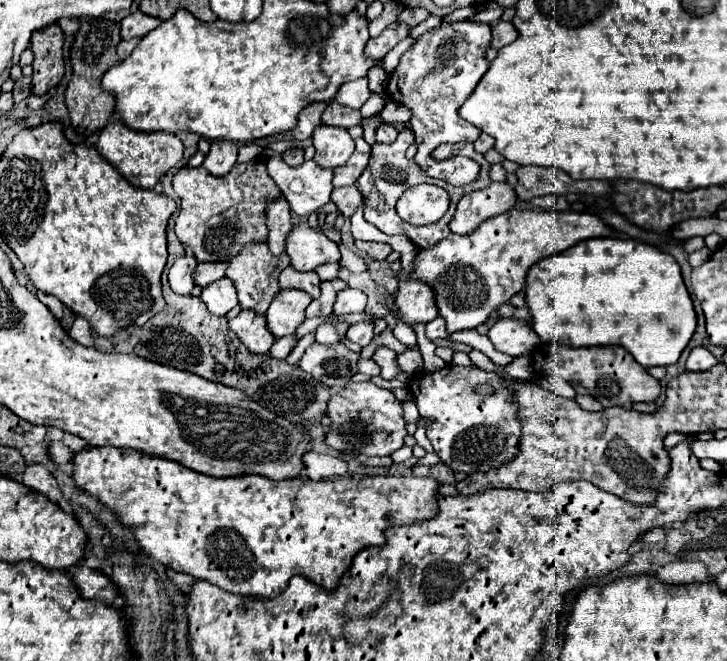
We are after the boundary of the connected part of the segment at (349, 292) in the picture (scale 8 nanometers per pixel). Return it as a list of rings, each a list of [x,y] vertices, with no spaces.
[[[347,288],[337,296],[333,310],[337,314],[353,314],[353,312],[363,312],[365,304],[367,304],[367,296],[361,290]]]

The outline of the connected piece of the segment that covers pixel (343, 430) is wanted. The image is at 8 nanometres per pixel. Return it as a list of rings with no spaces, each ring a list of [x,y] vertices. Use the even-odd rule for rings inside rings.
[[[351,382],[343,390],[331,396],[329,400],[329,418],[331,418],[331,428],[327,432],[327,444],[335,450],[349,450],[355,454],[365,454],[365,456],[391,456],[395,450],[403,446],[403,438],[407,436],[405,430],[405,420],[403,420],[403,408],[401,402],[395,398],[393,392],[375,386],[373,382]]]

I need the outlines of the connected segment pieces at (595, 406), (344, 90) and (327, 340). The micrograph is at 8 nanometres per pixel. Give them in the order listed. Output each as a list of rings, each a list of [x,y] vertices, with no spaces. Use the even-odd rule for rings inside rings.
[[[577,394],[577,396],[575,396],[575,400],[577,400],[577,404],[579,404],[583,410],[591,410],[591,412],[595,412],[595,410],[603,410],[603,406],[601,406],[593,396]]]
[[[361,78],[361,80],[353,80],[353,82],[343,84],[341,90],[337,92],[335,100],[359,110],[369,100],[369,96],[371,96],[371,92],[367,88],[367,78]]]
[[[331,324],[319,326],[317,332],[315,332],[315,342],[321,342],[321,344],[337,344],[339,342],[339,334],[337,334],[335,326],[331,326]]]

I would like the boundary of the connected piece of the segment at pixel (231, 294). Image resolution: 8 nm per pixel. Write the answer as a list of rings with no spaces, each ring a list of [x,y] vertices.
[[[221,278],[203,288],[201,300],[207,304],[207,310],[215,316],[225,316],[231,308],[237,306],[237,290],[229,278]]]

